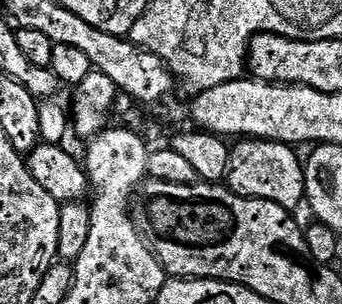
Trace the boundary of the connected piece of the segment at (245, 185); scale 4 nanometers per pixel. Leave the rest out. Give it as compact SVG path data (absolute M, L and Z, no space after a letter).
M244 138L236 143L239 144L231 147L226 186L236 195L243 195L246 199L273 201L287 211L298 212L298 207L304 206L307 186L303 172L304 164L295 156L296 148L257 138Z

